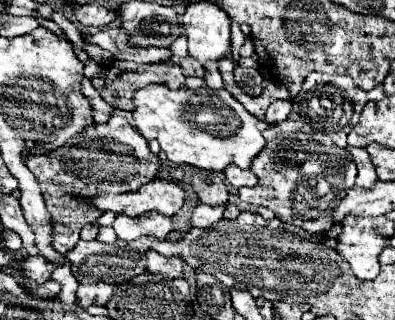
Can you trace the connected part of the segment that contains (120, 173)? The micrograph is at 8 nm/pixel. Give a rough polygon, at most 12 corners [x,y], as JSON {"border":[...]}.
{"border":[[119,111],[65,147],[27,151],[53,249],[101,217],[85,199],[139,191],[159,157]]}

